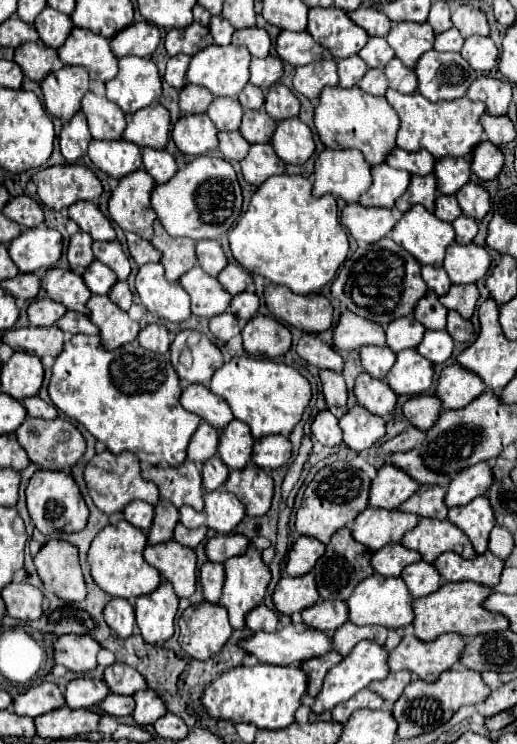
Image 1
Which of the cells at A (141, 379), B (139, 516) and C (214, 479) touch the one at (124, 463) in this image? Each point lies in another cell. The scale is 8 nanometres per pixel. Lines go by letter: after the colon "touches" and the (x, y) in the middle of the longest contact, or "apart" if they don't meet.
A: touches (126, 451)
B: touches (138, 499)
C: apart

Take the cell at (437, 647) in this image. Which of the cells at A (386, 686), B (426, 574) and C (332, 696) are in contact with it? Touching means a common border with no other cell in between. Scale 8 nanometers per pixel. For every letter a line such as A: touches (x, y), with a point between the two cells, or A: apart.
A: touches (403, 670)
B: apart
C: touches (387, 662)

